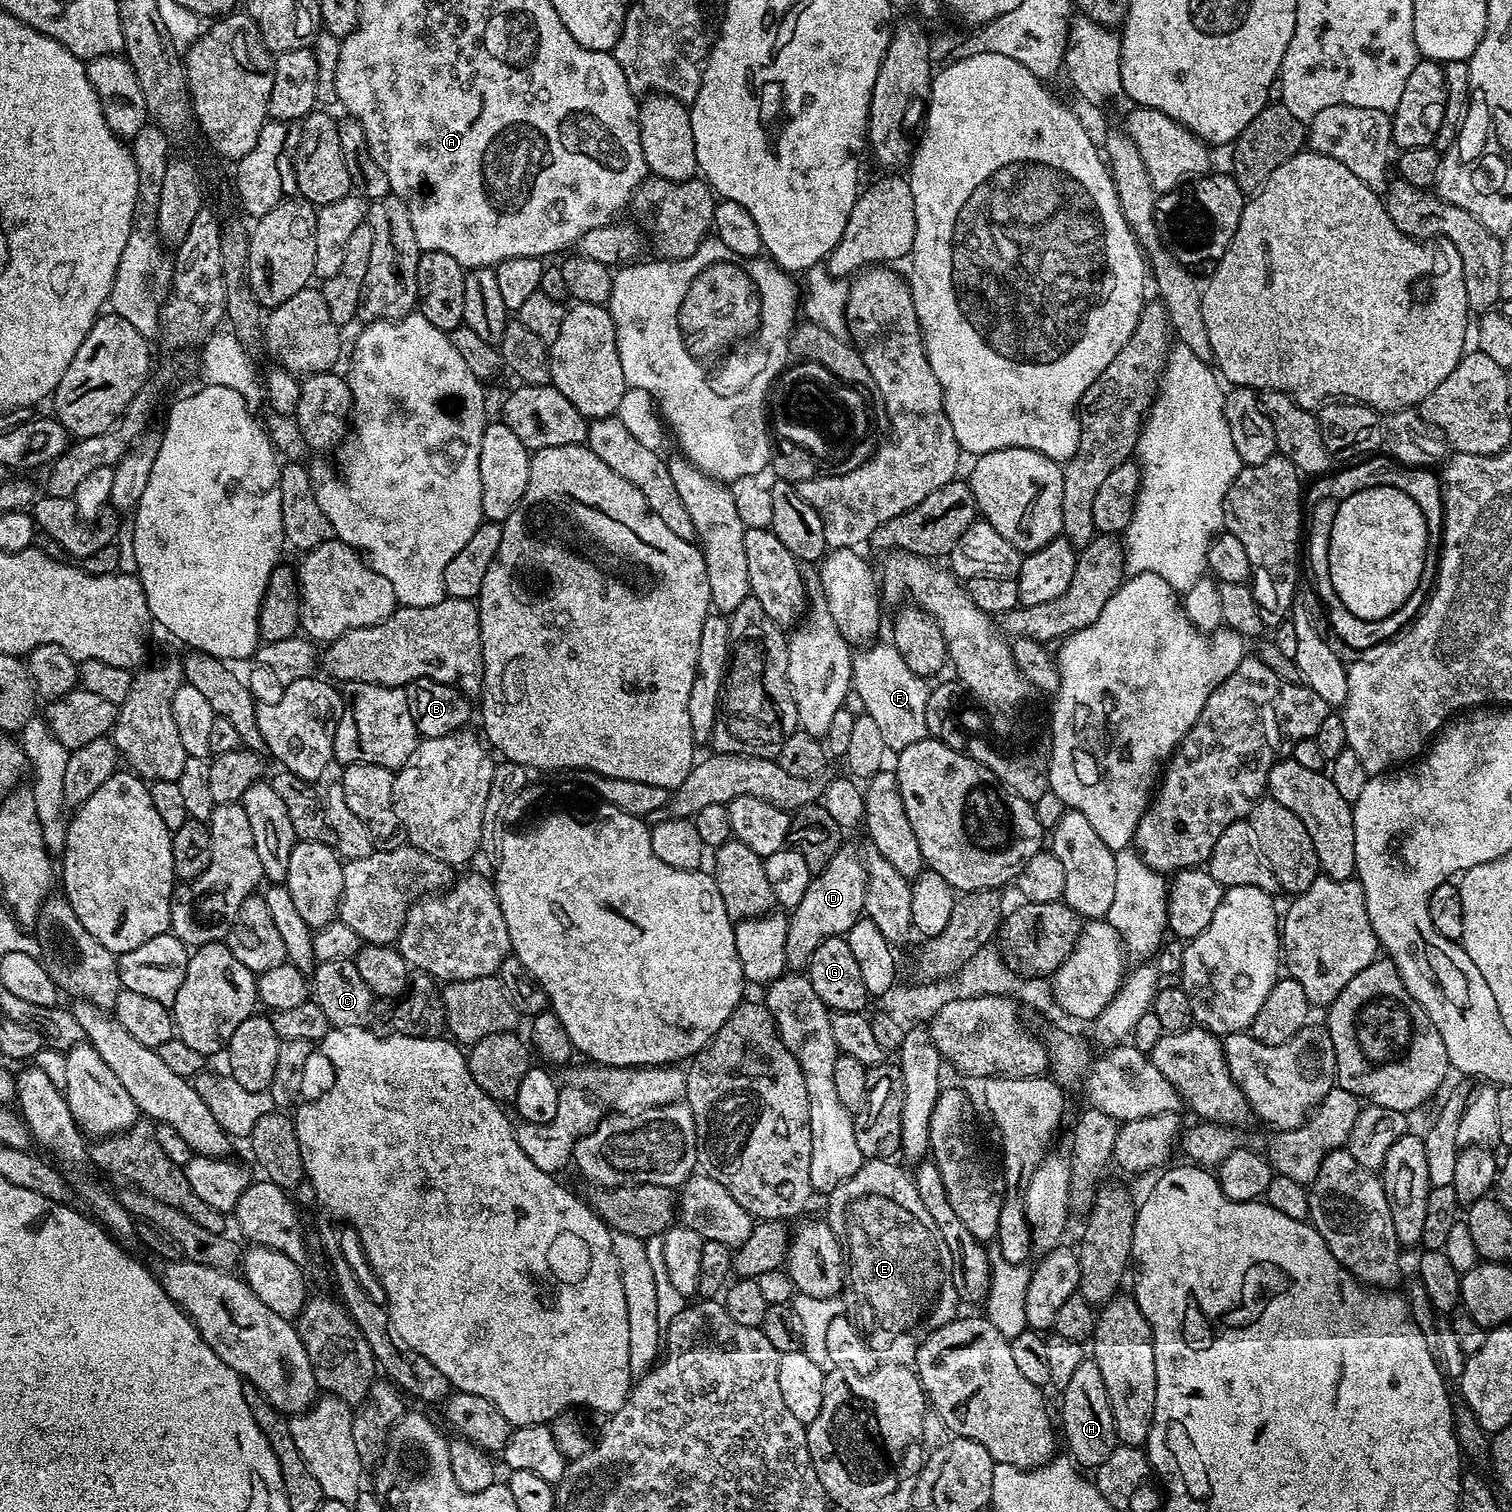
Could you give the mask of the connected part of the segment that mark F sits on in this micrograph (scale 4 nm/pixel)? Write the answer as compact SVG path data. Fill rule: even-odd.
M891 642L880 643L869 643L853 655L851 687L862 696L866 713L879 727L887 751L895 754L928 736L926 702L930 684L906 666L903 654Z

